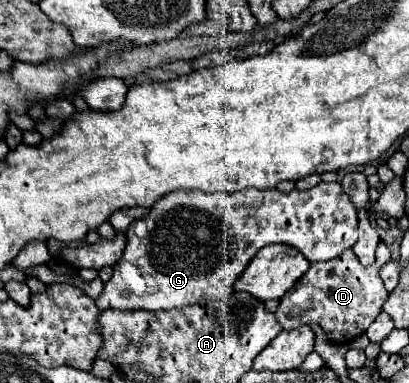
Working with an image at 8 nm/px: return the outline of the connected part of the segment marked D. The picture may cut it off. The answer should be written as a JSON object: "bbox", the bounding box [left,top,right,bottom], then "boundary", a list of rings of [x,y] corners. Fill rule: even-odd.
{"bbox":[274,243,390,343],"boundary":[[[384,243],[378,245],[376,251],[376,263],[370,267],[362,267],[358,263],[358,257],[352,249],[344,251],[340,257],[324,261],[324,263],[312,263],[306,275],[298,279],[294,289],[290,289],[278,305],[278,311],[274,313],[278,323],[284,329],[296,329],[302,325],[320,325],[326,337],[334,343],[350,343],[356,337],[364,335],[370,323],[378,317],[378,311],[382,309],[382,303],[386,301],[386,287],[378,275],[380,267],[390,259],[390,251]]]}

